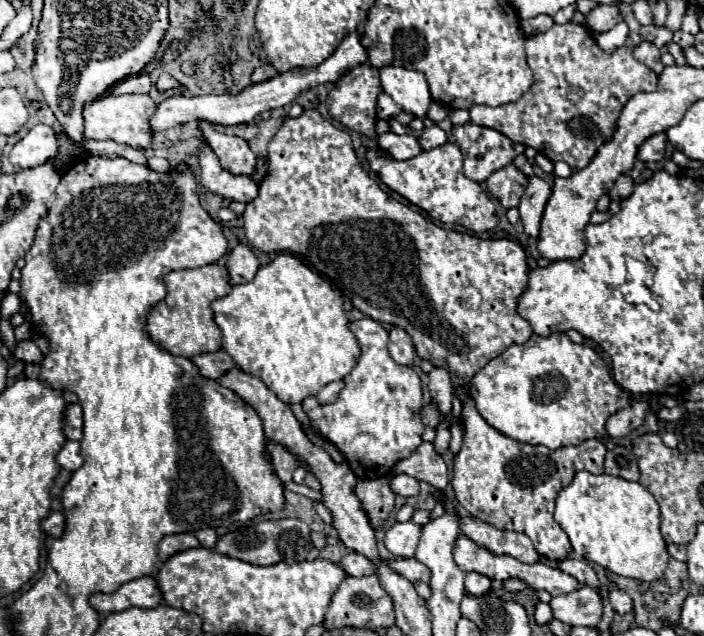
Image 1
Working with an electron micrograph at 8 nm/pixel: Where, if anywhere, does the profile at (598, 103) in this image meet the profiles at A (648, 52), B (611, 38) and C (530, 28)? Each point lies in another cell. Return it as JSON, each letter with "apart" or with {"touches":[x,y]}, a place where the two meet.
{"A":{"touches":[643,63]},"B":{"touches":[606,50]},"C":{"touches":[541,32]}}

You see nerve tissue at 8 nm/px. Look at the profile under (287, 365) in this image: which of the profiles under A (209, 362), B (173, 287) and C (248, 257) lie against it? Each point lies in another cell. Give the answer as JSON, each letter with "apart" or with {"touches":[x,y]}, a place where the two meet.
{"A":{"touches":[231,356]},"B":{"touches":[213,315]},"C":{"touches":[253,277]}}

